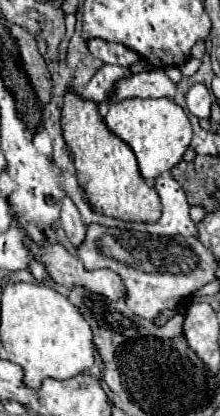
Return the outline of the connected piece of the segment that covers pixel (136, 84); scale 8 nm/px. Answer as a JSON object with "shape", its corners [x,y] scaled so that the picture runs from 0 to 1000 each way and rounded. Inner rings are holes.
{"shape":[[[700,166],[682,175],[609,175],[555,195],[536,195],[509,243],[545,243],[573,233],[764,233],[791,238],[800,200],[773,195],[745,166]]]}

